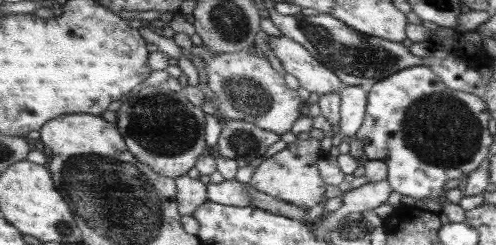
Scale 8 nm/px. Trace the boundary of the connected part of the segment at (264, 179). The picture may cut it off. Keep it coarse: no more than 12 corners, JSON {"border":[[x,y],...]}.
{"border":[[318,139],[296,140],[254,169],[258,191],[312,209],[324,199]]}

